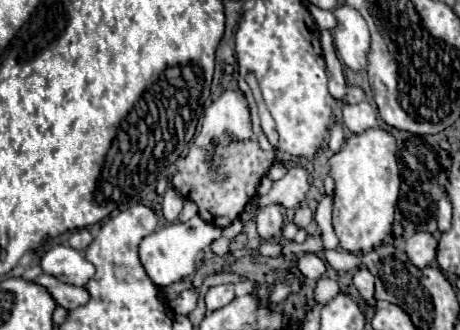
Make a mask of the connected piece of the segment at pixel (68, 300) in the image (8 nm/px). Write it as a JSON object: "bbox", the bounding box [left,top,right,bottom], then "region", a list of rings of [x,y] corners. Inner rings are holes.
{"bbox":[35,275,89,309],"region":[[[41,275],[35,279],[35,283],[43,285],[53,295],[57,305],[61,305],[65,309],[75,309],[89,301],[89,293],[85,291],[85,287],[73,287],[69,283],[61,283],[53,275]]]}

